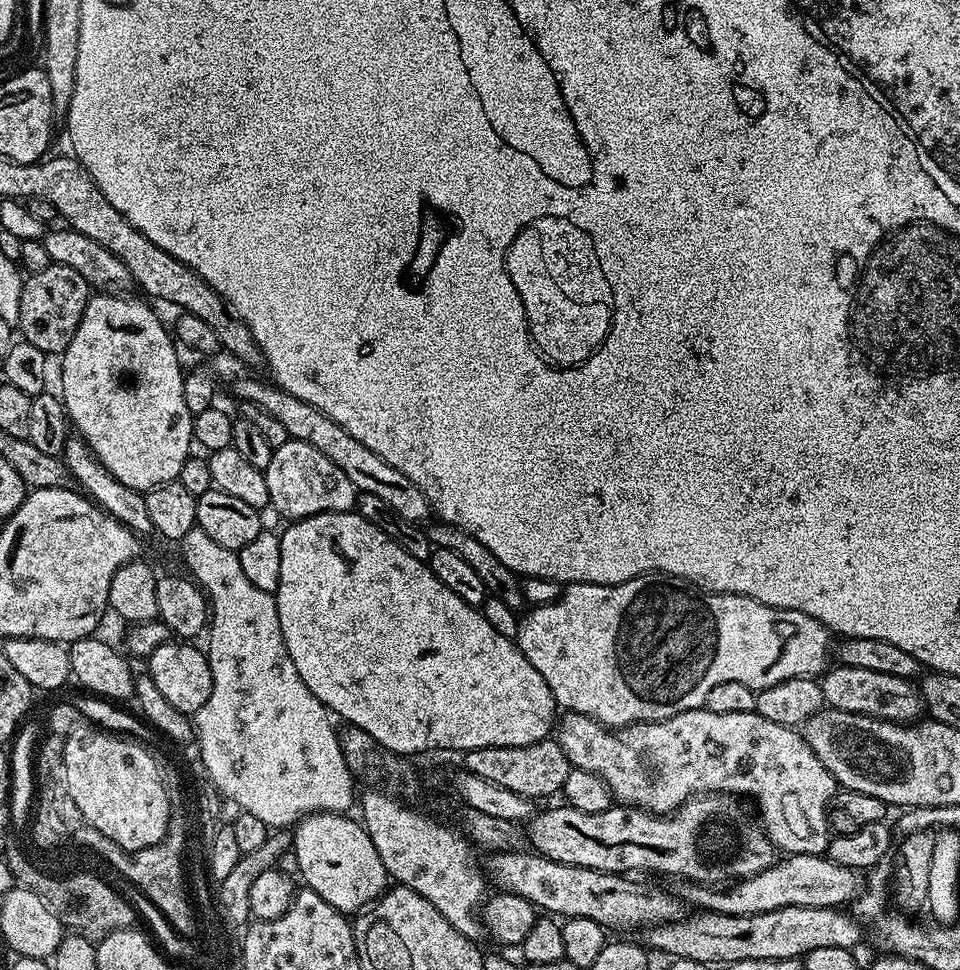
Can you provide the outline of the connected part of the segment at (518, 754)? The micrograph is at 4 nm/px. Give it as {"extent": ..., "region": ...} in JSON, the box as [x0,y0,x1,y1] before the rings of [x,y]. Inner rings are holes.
{"extent":[463,739,570,802],"region":[[[555,739],[539,740],[530,746],[478,746],[469,748],[463,753],[463,771],[470,774],[478,774],[478,778],[486,778],[486,782],[494,782],[503,786],[506,790],[514,790],[514,794],[522,794],[526,799],[539,802],[543,796],[552,796],[563,789],[566,782],[566,774],[570,767],[562,746],[556,743]]]}

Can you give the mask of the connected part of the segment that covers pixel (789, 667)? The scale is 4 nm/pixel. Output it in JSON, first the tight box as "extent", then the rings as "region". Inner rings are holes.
{"extent":[514,574,830,728],"region":[[[649,574],[635,576],[634,579],[621,584],[567,585],[554,602],[529,607],[520,616],[520,625],[514,643],[526,658],[526,662],[530,662],[530,666],[534,666],[534,670],[538,670],[538,674],[542,674],[542,678],[546,678],[546,686],[550,686],[552,697],[564,712],[586,714],[590,719],[603,724],[605,728],[625,728],[628,724],[665,720],[691,708],[703,708],[706,694],[710,694],[711,688],[720,685],[721,682],[742,682],[742,686],[750,686],[753,692],[757,693],[764,688],[776,686],[778,682],[786,682],[790,678],[819,677],[829,663],[829,661],[827,662],[828,656],[830,660],[828,636],[830,637],[829,629],[825,628],[822,622],[810,618],[810,614],[802,614],[798,610],[766,606],[754,598],[736,596],[732,592],[703,592],[674,576]]]}

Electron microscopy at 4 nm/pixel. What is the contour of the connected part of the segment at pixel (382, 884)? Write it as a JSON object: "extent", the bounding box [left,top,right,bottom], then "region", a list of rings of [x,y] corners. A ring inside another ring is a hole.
{"extent":[290,812,390,914],"region":[[[318,812],[304,817],[295,825],[294,835],[290,844],[298,856],[301,867],[299,879],[330,902],[339,912],[356,914],[367,909],[369,905],[384,895],[390,884],[390,877],[386,866],[382,866],[382,858],[378,858],[378,850],[374,850],[374,842],[370,842],[370,834],[364,829],[359,819],[351,820],[351,815],[338,812]]]}

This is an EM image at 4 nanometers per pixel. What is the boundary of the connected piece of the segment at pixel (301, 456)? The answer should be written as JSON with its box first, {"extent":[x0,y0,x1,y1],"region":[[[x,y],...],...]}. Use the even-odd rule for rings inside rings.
{"extent":[262,439,358,521],"region":[[[288,439],[282,446],[272,450],[270,466],[262,469],[266,478],[266,490],[270,490],[268,503],[271,511],[285,516],[285,521],[310,518],[323,512],[350,512],[356,507],[358,495],[354,482],[326,458],[319,450],[314,450],[310,442]]]}

